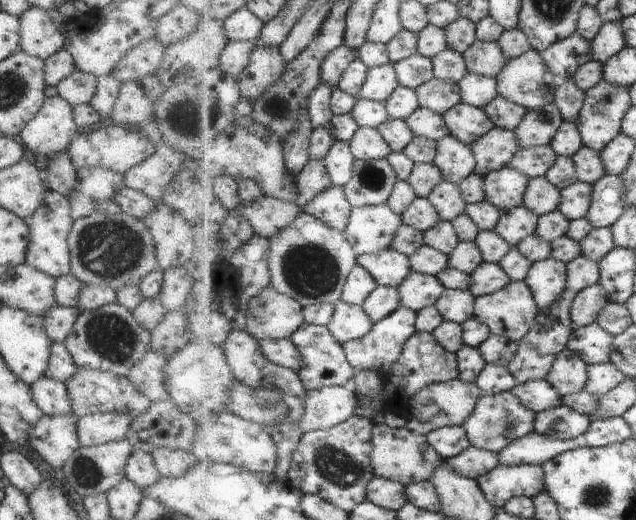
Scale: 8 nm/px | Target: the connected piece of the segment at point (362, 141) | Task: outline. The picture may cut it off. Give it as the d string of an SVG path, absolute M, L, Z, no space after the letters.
M360 127L351 147L357 159L369 161L387 159L394 151L381 130L372 127Z

